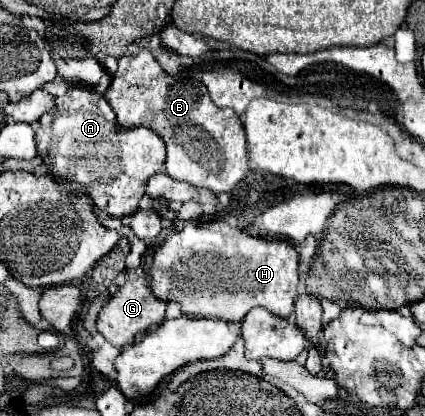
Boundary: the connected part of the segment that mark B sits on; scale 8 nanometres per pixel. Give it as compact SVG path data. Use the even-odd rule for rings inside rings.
M139 49L135 55L125 55L119 59L119 69L113 75L109 89L103 93L105 101L113 107L117 115L117 123L121 129L133 127L147 127L155 131L167 145L167 173L177 179L191 183L193 187L207 187L213 193L229 193L235 189L239 181L243 181L249 173L249 157L247 157L247 143L245 131L239 115L231 109L219 109L211 103L207 95L207 87L195 79L175 79L167 75L163 67L155 61L149 49Z

